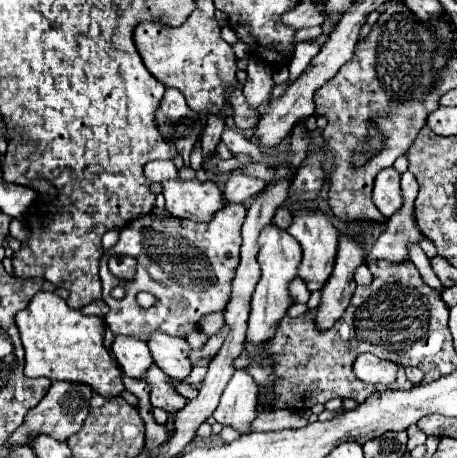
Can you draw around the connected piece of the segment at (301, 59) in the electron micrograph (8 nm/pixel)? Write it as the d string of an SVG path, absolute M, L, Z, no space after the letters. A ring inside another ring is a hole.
M299 42L295 46L295 54L293 54L293 60L289 64L289 84L291 80L295 80L295 76L301 76L305 72L305 68L311 64L311 60L317 56L319 52L319 46L315 44L309 44L309 42Z

